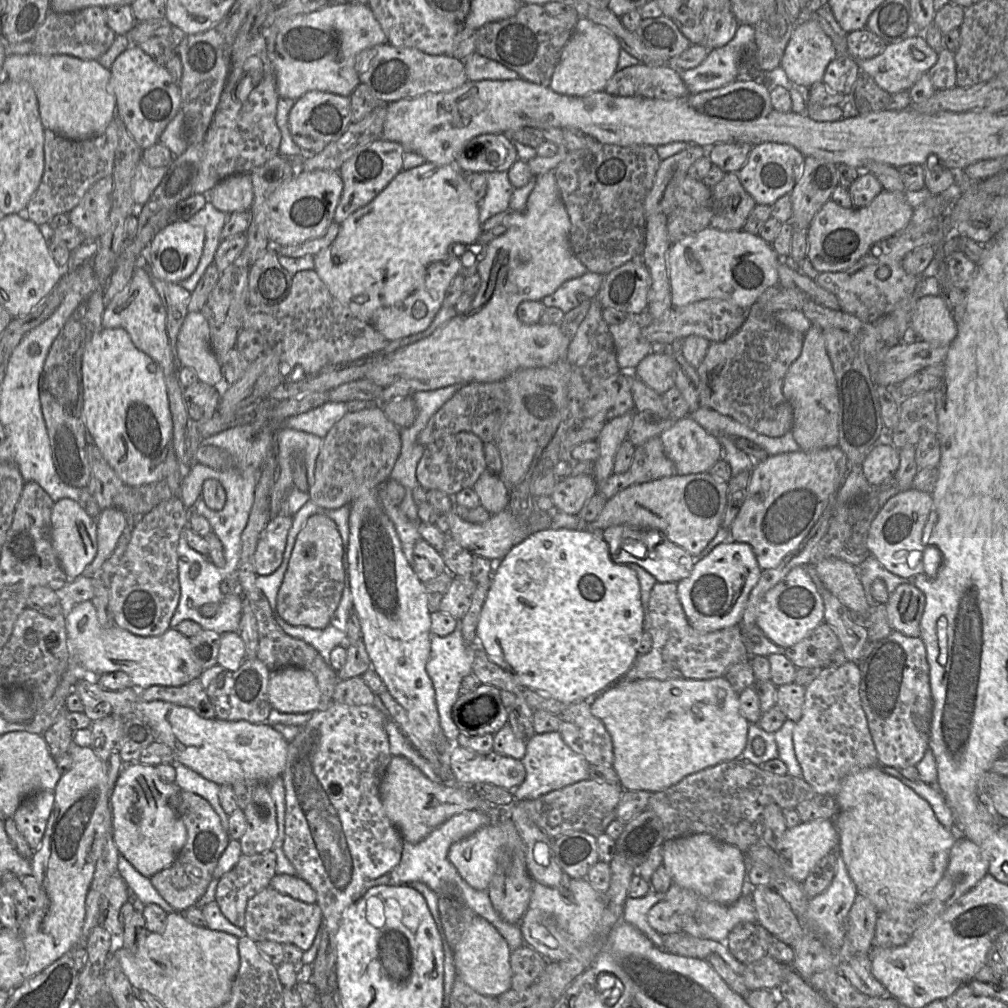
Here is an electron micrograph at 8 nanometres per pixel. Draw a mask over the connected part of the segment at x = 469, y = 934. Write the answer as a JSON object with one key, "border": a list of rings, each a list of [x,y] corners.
{"border":[[[476,915],[453,950],[456,974],[477,993],[498,997],[511,989],[510,948],[498,930]]]}

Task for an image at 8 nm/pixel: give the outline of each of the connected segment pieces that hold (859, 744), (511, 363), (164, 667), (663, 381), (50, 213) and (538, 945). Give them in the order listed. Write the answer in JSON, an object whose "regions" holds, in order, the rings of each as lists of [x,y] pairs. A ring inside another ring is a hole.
{"regions":[[[[847,660],[839,667],[821,668],[818,676],[806,686],[802,717],[795,723],[793,730],[793,745],[796,758],[802,769],[802,777],[818,795],[835,797],[844,777],[858,770],[878,765],[877,751],[861,705],[860,680],[861,671],[858,663]]],[[[554,170],[536,179],[525,209],[512,212],[502,225],[506,226],[506,232],[488,244],[486,256],[478,264],[477,273],[481,278],[481,286],[470,307],[437,328],[430,336],[383,356],[367,372],[368,380],[383,388],[395,382],[405,382],[413,392],[431,391],[454,384],[501,381],[520,369],[551,366],[564,355],[565,336],[560,325],[527,325],[517,317],[517,308],[522,302],[542,301],[564,282],[588,272],[572,250],[570,218],[562,201]]],[[[91,601],[75,604],[65,615],[67,634],[67,648],[71,661],[75,662],[83,671],[90,675],[123,671],[134,688],[145,689],[153,685],[181,686],[193,679],[199,678],[204,671],[195,661],[189,638],[176,628],[169,628],[160,636],[138,636],[124,630],[117,625],[104,628],[100,625],[97,610]]],[[[648,354],[633,370],[634,375],[644,384],[663,395],[674,384],[674,357],[666,354]]],[[[117,116],[102,134],[87,139],[71,140],[50,129],[44,129],[44,173],[25,208],[26,217],[46,229],[47,223],[56,214],[69,213],[95,182],[112,175],[118,143]]],[[[586,878],[572,879],[569,882],[569,897],[564,897],[559,890],[550,888],[533,881],[532,893],[528,908],[519,923],[524,942],[547,961],[558,962],[569,958],[583,943],[594,934],[605,908],[605,893],[596,891]],[[533,923],[546,927],[546,934],[541,939],[531,936],[530,929]],[[550,935],[556,941],[555,947],[543,942],[543,938]]]]}

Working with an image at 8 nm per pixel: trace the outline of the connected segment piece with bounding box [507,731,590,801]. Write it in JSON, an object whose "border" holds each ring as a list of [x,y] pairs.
{"border":[[[558,731],[535,734],[527,741],[526,753],[521,761],[526,770],[525,780],[515,790],[507,790],[512,793],[515,801],[534,800],[551,791],[590,779],[590,764],[586,761],[584,756],[574,752],[564,742]]]}

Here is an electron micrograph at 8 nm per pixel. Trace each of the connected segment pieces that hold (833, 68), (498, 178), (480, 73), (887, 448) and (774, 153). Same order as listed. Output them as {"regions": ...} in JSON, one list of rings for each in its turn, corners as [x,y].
{"regions":[[[[839,56],[827,66],[823,82],[830,90],[843,95],[853,94],[859,72],[860,68],[855,59],[851,56]]],[[[507,171],[483,174],[487,179],[487,190],[486,195],[478,204],[480,226],[494,215],[509,209],[510,198],[514,191]]],[[[476,52],[467,56],[462,61],[467,78],[470,81],[522,79],[515,71],[507,69],[507,67],[504,67],[499,62]]],[[[874,445],[864,459],[861,468],[866,480],[878,487],[893,478],[900,464],[899,450],[891,445]]],[[[763,142],[755,145],[739,172],[744,189],[757,204],[772,205],[785,194],[790,194],[799,178],[805,156],[793,145],[787,143]]]]}

